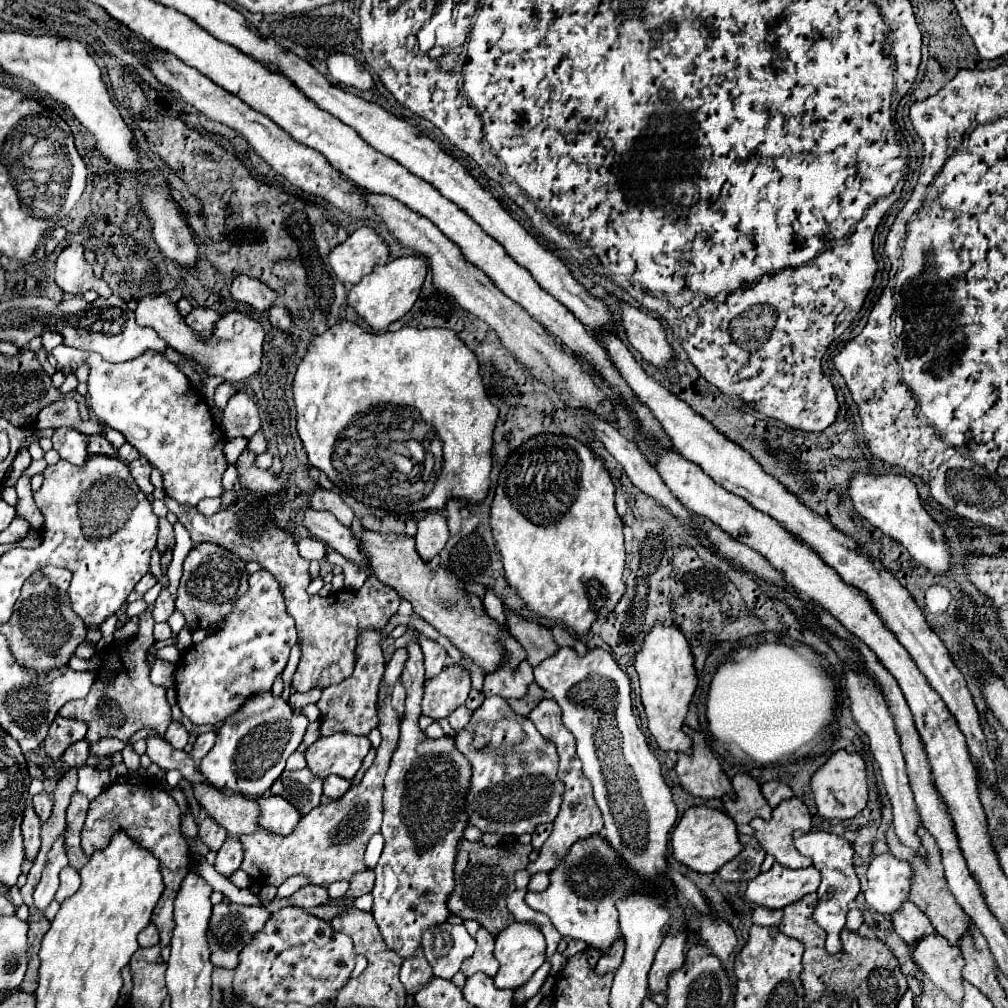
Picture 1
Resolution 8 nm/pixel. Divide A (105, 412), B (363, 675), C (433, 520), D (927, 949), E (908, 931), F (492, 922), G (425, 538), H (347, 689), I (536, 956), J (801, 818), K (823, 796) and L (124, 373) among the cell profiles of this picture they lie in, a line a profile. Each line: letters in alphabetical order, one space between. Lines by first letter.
A L
B H
C G
D
E
F
I
J
K

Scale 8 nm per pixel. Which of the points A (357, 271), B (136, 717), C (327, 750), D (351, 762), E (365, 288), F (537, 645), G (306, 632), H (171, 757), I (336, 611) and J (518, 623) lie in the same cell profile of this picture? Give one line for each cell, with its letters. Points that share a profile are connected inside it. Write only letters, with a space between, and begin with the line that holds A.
A
B
C D
E
F J
G I
H

